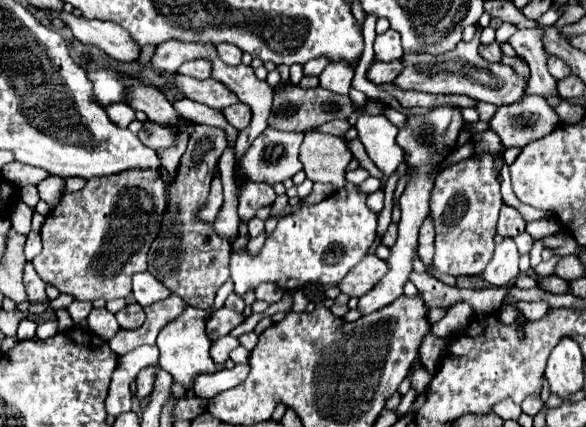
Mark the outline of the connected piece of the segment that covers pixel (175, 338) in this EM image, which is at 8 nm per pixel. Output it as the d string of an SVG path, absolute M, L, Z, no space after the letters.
M185 306L183 314L177 316L175 320L171 320L169 324L165 324L159 332L157 338L157 348L159 348L159 364L165 372L169 372L173 376L173 380L181 382L187 390L193 388L193 378L197 374L203 372L217 372L217 366L213 364L211 356L209 356L209 346L211 340L205 334L205 322L207 322L209 310L201 310L201 308L193 308L193 306Z

